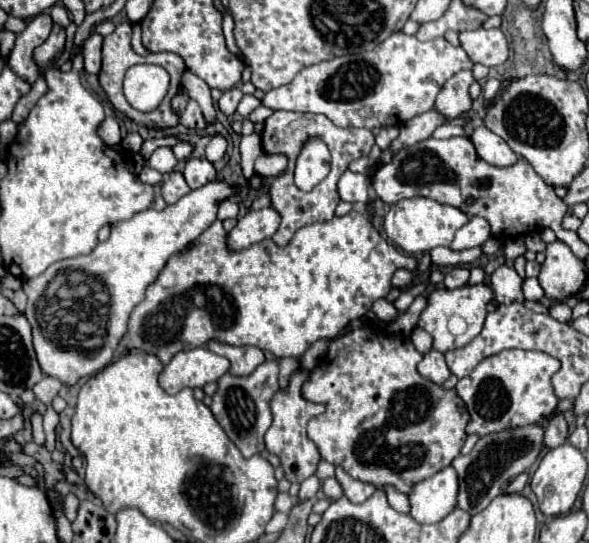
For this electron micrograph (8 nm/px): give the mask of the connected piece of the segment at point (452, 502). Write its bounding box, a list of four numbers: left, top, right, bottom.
[409,466,457,524]

